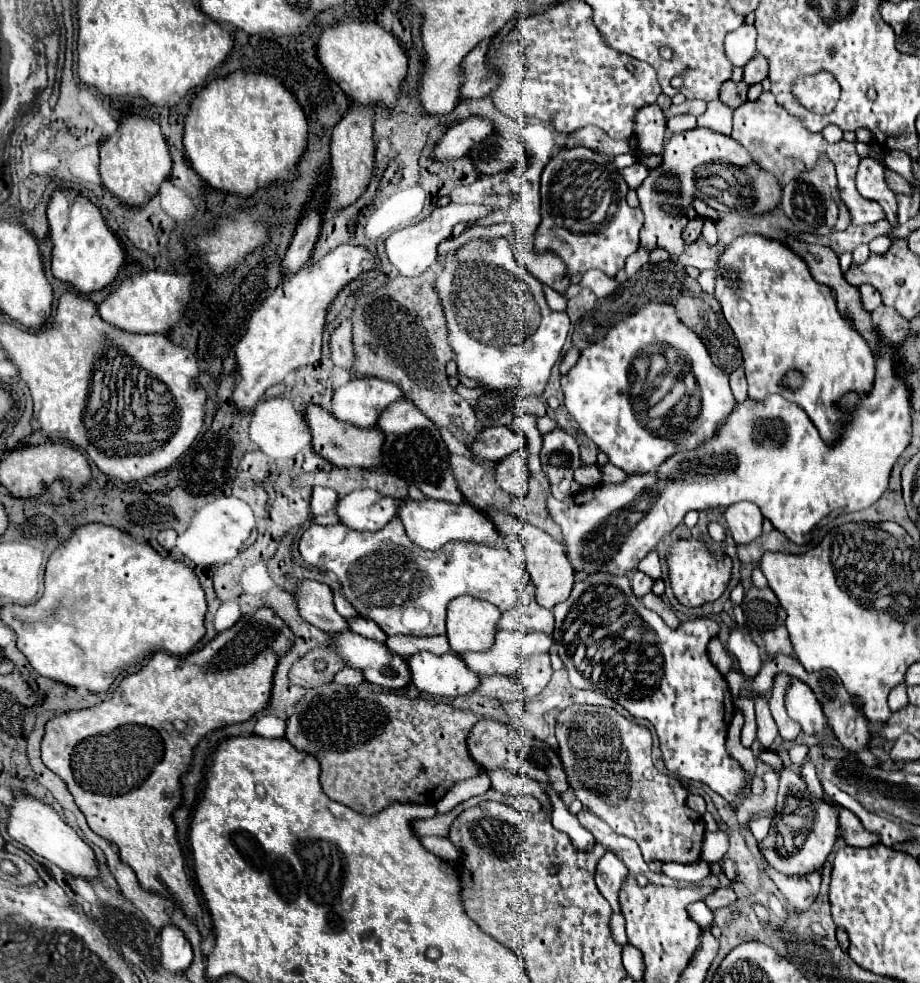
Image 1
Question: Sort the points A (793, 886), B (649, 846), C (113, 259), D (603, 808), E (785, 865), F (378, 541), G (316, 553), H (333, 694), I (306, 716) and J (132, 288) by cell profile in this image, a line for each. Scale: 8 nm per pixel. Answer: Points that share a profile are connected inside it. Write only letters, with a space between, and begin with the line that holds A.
A
B D
C
E
F G
H I
J

